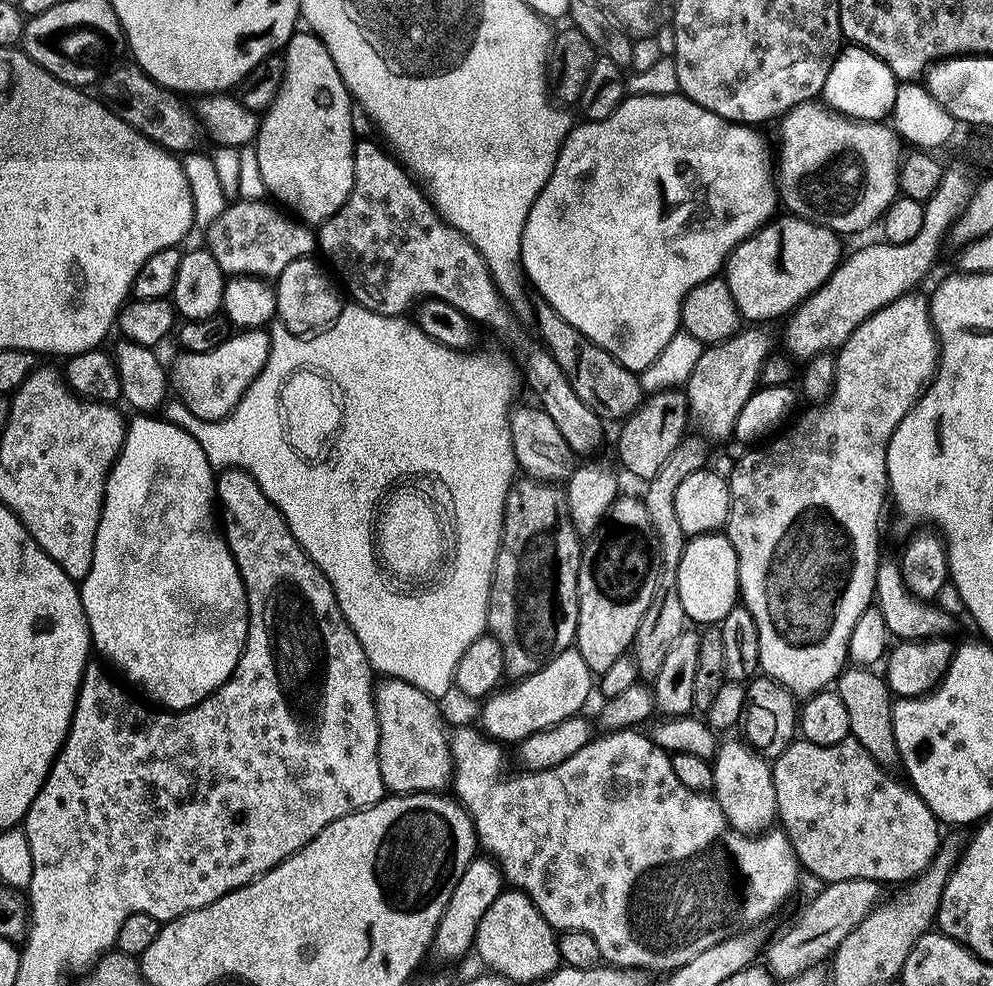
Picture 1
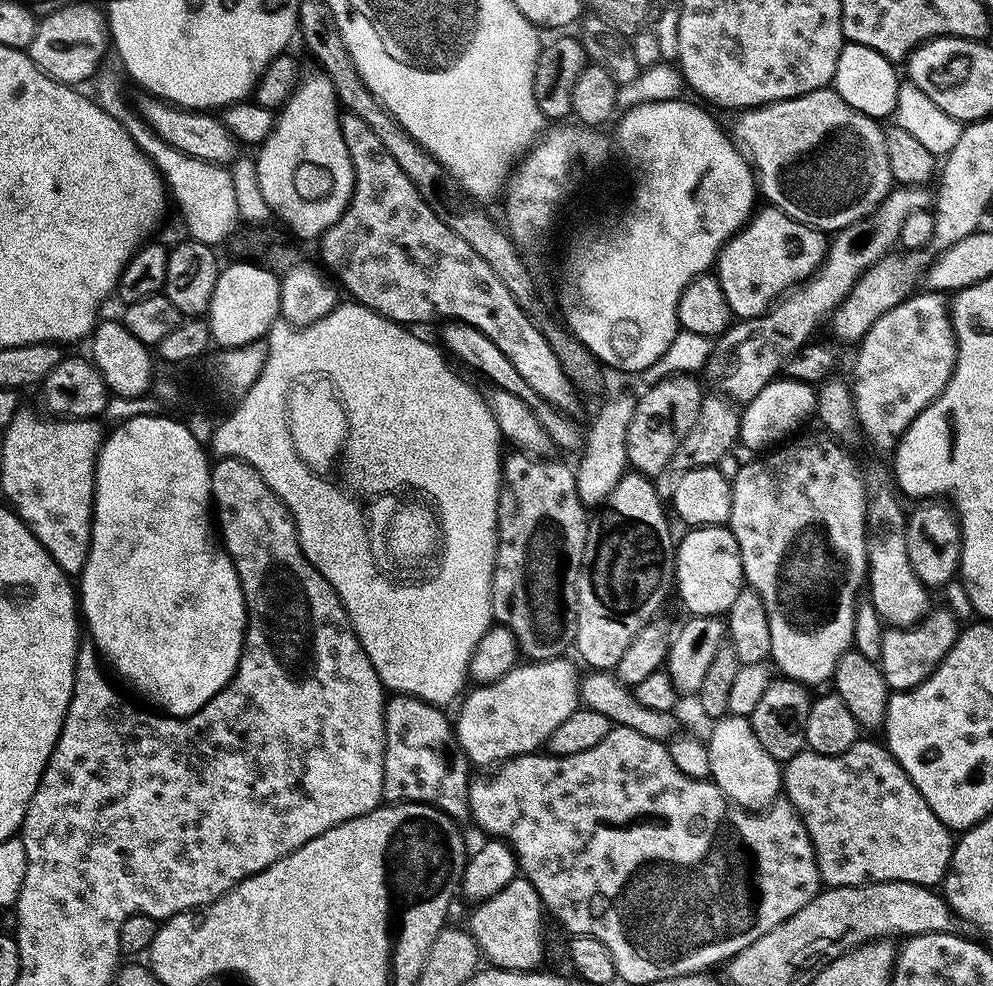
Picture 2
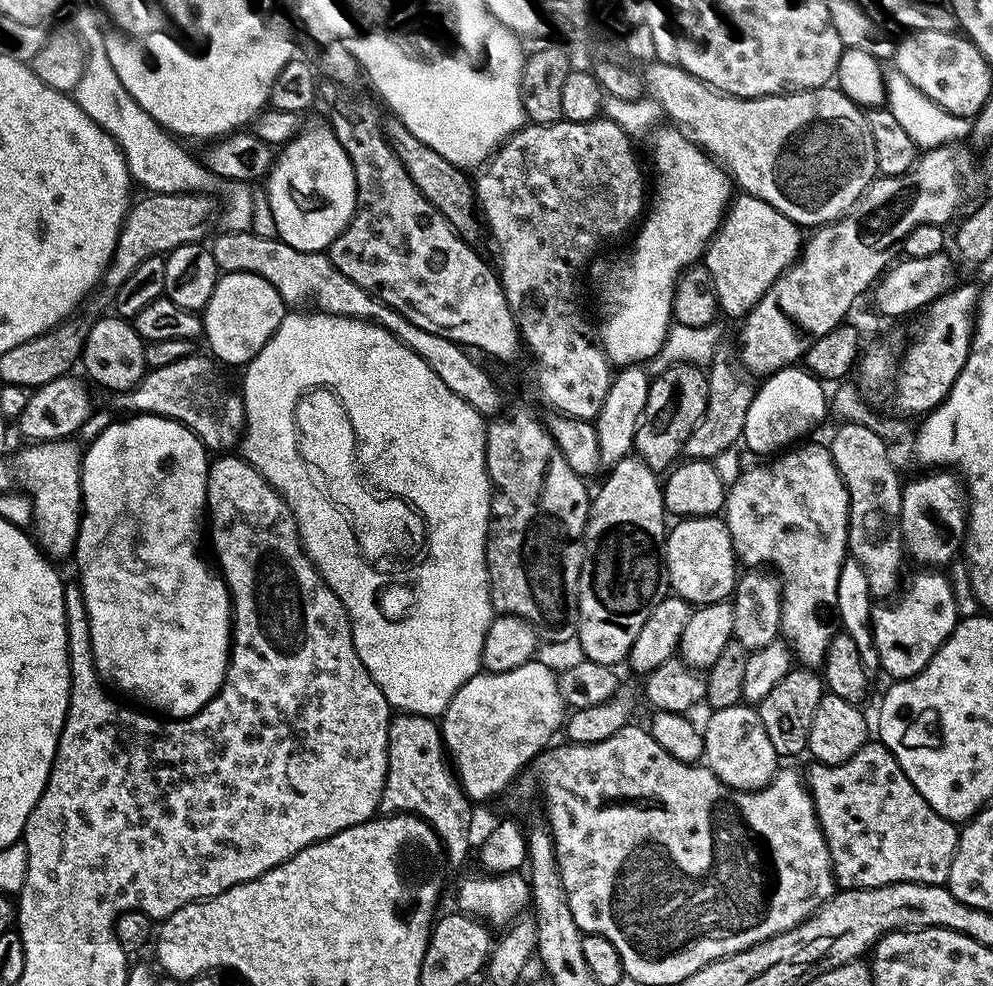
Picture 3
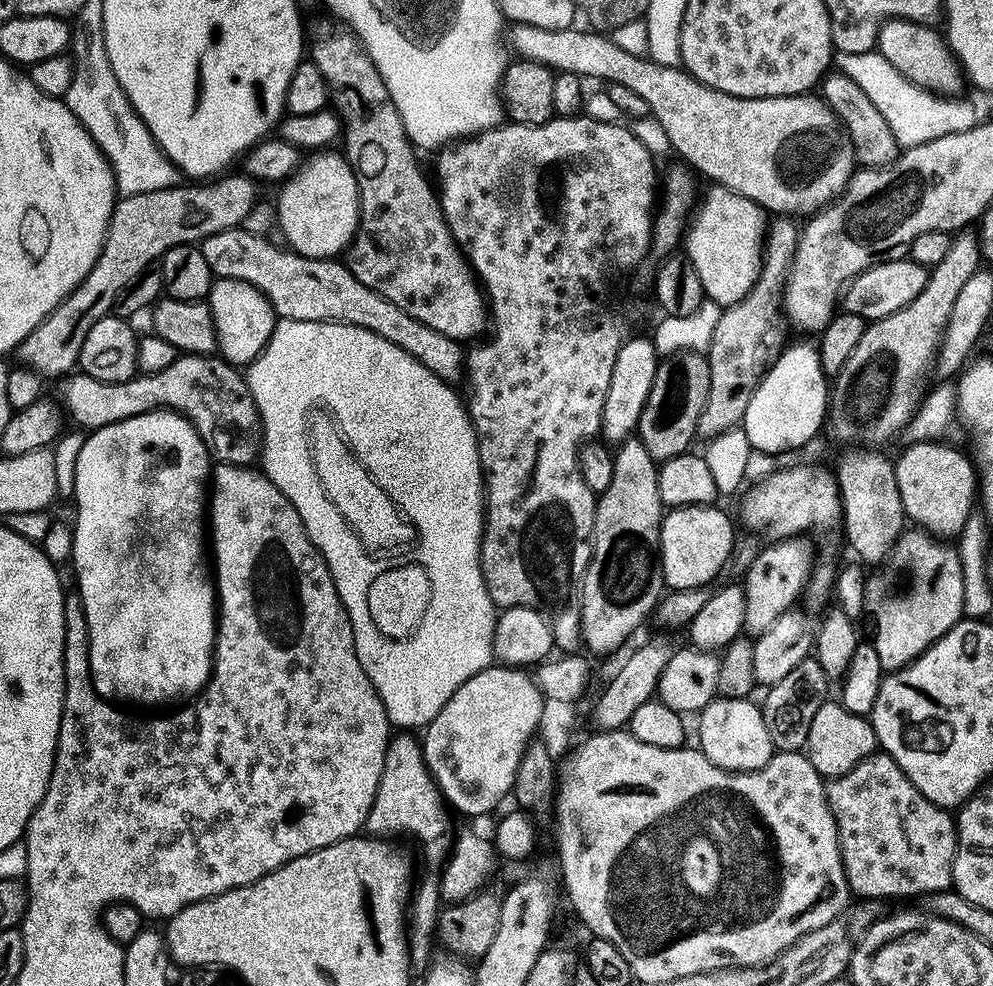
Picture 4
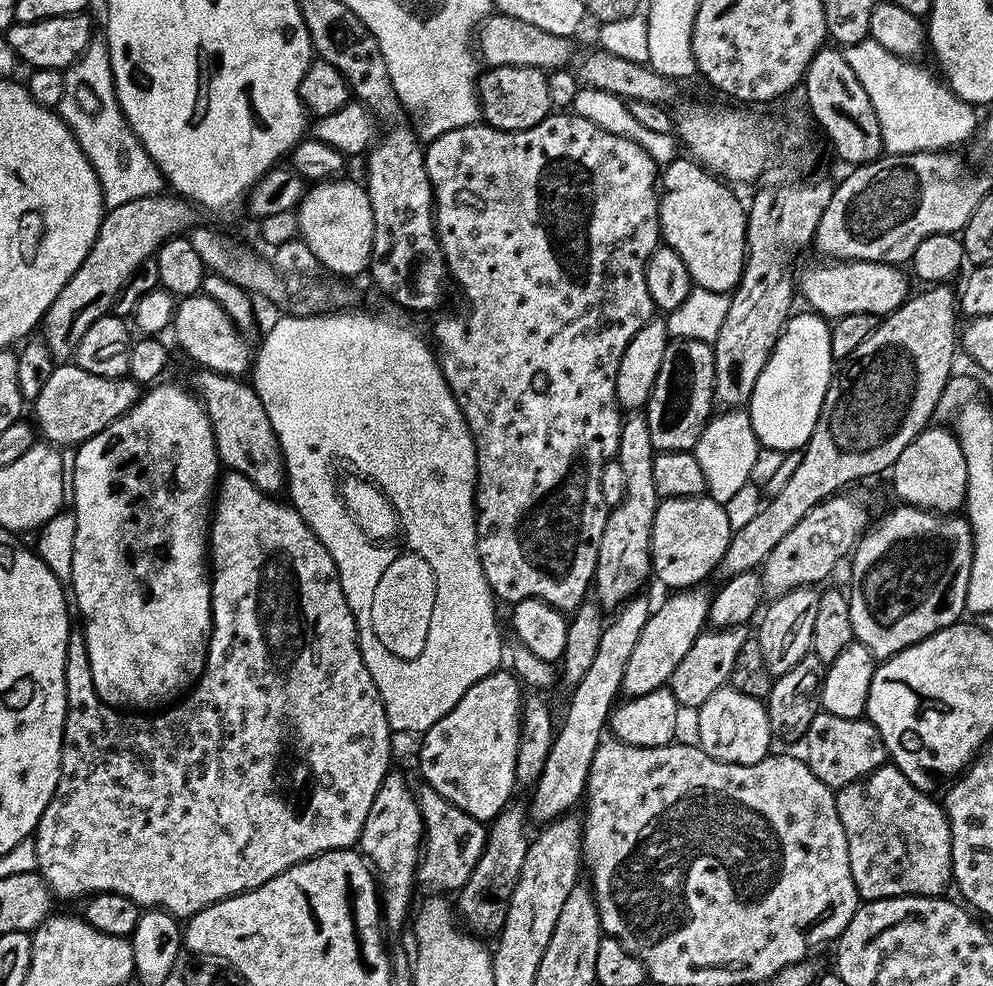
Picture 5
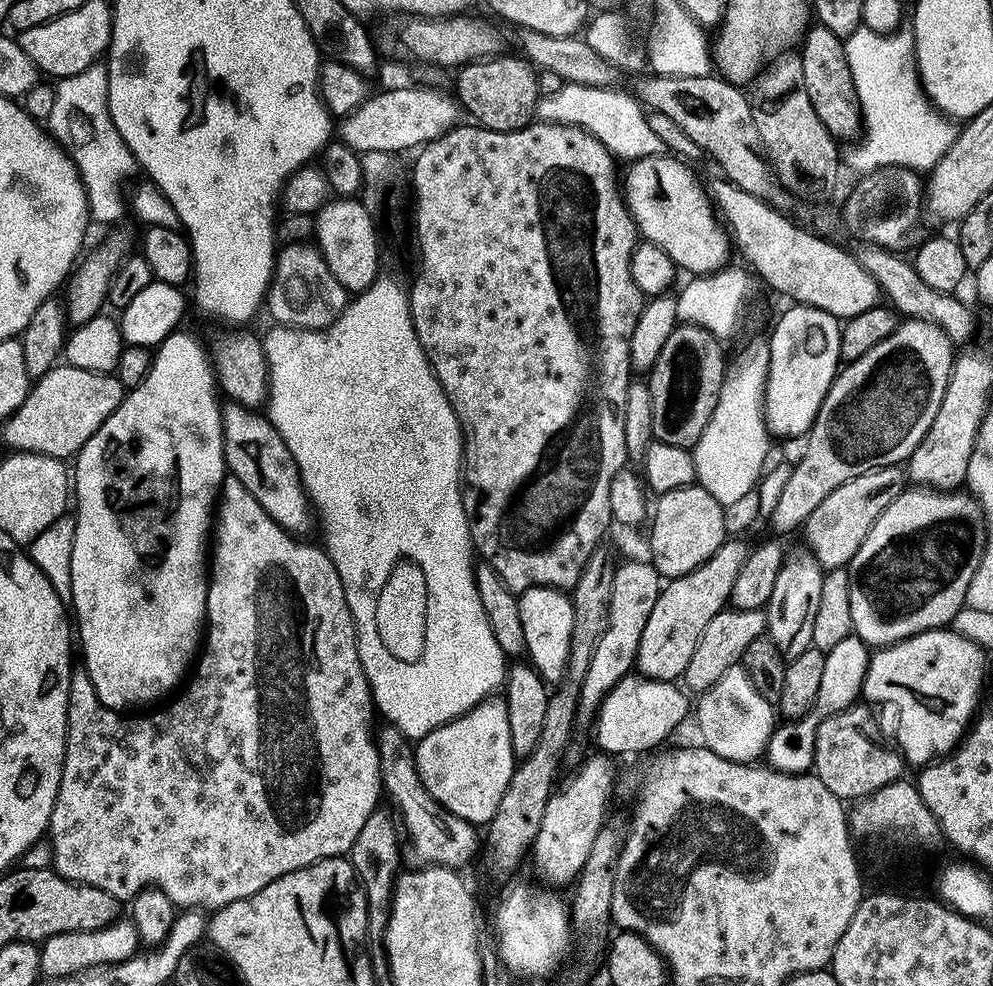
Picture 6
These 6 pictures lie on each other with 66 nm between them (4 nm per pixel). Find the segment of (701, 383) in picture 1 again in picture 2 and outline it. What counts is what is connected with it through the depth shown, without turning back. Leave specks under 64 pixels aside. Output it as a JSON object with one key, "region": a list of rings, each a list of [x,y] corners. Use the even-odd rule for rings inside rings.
{"region":[[[924,186],[897,187],[871,216],[836,232],[831,237],[832,245],[827,245],[822,263],[813,275],[777,299],[763,315],[739,319],[729,325],[727,331],[715,341],[715,350],[708,356],[704,374],[722,384],[721,391],[735,403],[752,401],[777,377],[785,361],[811,341],[817,324],[822,319],[825,321],[833,309],[847,298],[856,280],[876,260],[897,247],[903,220],[916,209],[929,207],[926,189]]]}

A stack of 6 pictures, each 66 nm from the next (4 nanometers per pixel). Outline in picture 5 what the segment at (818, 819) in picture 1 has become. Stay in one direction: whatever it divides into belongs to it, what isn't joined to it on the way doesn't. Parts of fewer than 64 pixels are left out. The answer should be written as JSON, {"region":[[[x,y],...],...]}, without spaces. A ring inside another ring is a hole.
{"region":[[[885,762],[878,770],[874,770],[869,776],[865,776],[862,780],[850,782],[850,786],[839,789],[835,793],[836,805],[838,806],[838,818],[844,827],[846,834],[846,842],[848,843],[848,853],[850,854],[850,874],[854,878],[854,886],[856,887],[856,895],[861,901],[881,900],[882,898],[894,898],[895,896],[938,896],[943,897],[944,892],[953,883],[952,879],[952,831],[948,825],[948,814],[944,811],[939,803],[936,804],[928,797],[929,793],[923,788],[916,788],[910,782],[910,778],[906,778],[906,774],[902,774],[902,770],[898,770],[895,764]]]}

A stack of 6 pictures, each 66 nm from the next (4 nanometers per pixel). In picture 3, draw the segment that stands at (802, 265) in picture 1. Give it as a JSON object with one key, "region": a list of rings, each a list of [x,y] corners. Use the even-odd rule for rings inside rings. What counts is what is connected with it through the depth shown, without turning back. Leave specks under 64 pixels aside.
{"region":[[[740,194],[731,201],[720,227],[703,251],[702,263],[716,291],[719,311],[728,316],[744,318],[766,290],[802,252],[802,228],[762,199]]]}

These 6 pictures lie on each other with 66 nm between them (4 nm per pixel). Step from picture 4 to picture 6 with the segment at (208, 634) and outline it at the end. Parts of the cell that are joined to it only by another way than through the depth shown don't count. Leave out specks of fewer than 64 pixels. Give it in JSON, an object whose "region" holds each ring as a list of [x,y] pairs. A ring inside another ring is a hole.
{"region":[[[177,330],[171,336],[165,338],[164,341],[155,349],[154,355],[151,357],[151,367],[141,382],[124,397],[124,401],[118,406],[118,410],[114,410],[114,414],[110,414],[110,418],[106,418],[106,422],[102,422],[102,426],[92,437],[80,447],[79,452],[74,457],[76,463],[76,472],[74,468],[74,515],[76,518],[76,529],[74,530],[74,554],[70,562],[70,574],[72,575],[72,598],[70,601],[71,607],[76,607],[76,616],[74,612],[74,620],[80,623],[80,632],[78,628],[78,648],[84,651],[83,667],[88,670],[88,677],[94,682],[94,690],[98,694],[98,698],[108,708],[117,710],[128,710],[131,704],[144,704],[147,700],[156,700],[159,696],[164,696],[176,683],[179,685],[185,679],[186,673],[189,671],[190,665],[193,663],[194,657],[197,655],[198,649],[202,644],[202,633],[206,628],[206,613],[208,610],[208,582],[210,579],[209,573],[206,571],[206,553],[210,548],[210,525],[214,520],[214,505],[217,503],[220,495],[220,485],[223,484],[226,475],[224,466],[224,423],[220,417],[222,411],[221,401],[216,401],[216,392],[218,396],[218,381],[210,359],[210,352],[207,347],[204,348],[185,330]]]}

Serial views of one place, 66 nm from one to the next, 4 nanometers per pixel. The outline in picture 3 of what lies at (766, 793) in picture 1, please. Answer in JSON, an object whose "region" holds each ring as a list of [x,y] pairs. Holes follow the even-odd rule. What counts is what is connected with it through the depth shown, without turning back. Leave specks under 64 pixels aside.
{"region":[[[741,702],[734,706],[717,708],[711,715],[712,717],[702,724],[703,759],[708,769],[728,787],[739,788],[741,792],[767,788],[778,771],[778,757],[766,734],[766,726],[762,726],[759,711]]]}

